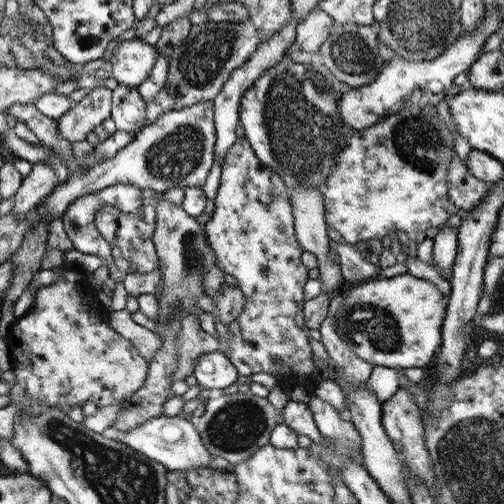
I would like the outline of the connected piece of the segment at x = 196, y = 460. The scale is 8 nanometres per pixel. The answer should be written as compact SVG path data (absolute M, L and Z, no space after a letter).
M157 416L156 418L145 421L143 425L139 425L127 432L119 432L117 430L115 442L131 448L133 452L144 455L146 458L163 465L167 471L175 470L192 470L192 468L206 468L211 463L211 455L201 444L201 440L196 430L184 418L177 416Z

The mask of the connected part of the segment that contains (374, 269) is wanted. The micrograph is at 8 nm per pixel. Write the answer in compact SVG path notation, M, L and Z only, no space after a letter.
M328 241L328 247L339 256L337 265L340 267L340 273L343 280L353 284L367 281L374 278L381 269L378 265L371 264L355 248L355 245L341 242L335 243Z

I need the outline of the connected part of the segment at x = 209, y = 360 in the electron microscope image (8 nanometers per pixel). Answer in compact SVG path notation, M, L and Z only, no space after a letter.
M217 350L196 358L192 377L201 389L211 389L216 393L237 383L238 373L227 356Z

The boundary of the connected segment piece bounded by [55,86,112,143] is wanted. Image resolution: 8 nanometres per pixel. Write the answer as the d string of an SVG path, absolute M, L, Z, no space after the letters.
M104 86L90 89L79 102L73 103L67 112L64 112L55 120L56 130L58 130L60 137L71 143L85 139L88 132L91 132L95 126L110 117L111 95L112 90Z

